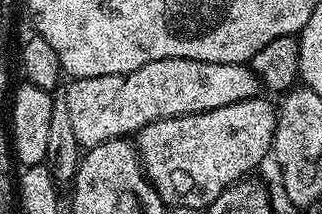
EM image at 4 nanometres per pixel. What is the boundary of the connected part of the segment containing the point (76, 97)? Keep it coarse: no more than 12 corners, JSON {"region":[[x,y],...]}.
{"region":[[160,58],[71,79],[76,142],[255,99],[246,64]]}

